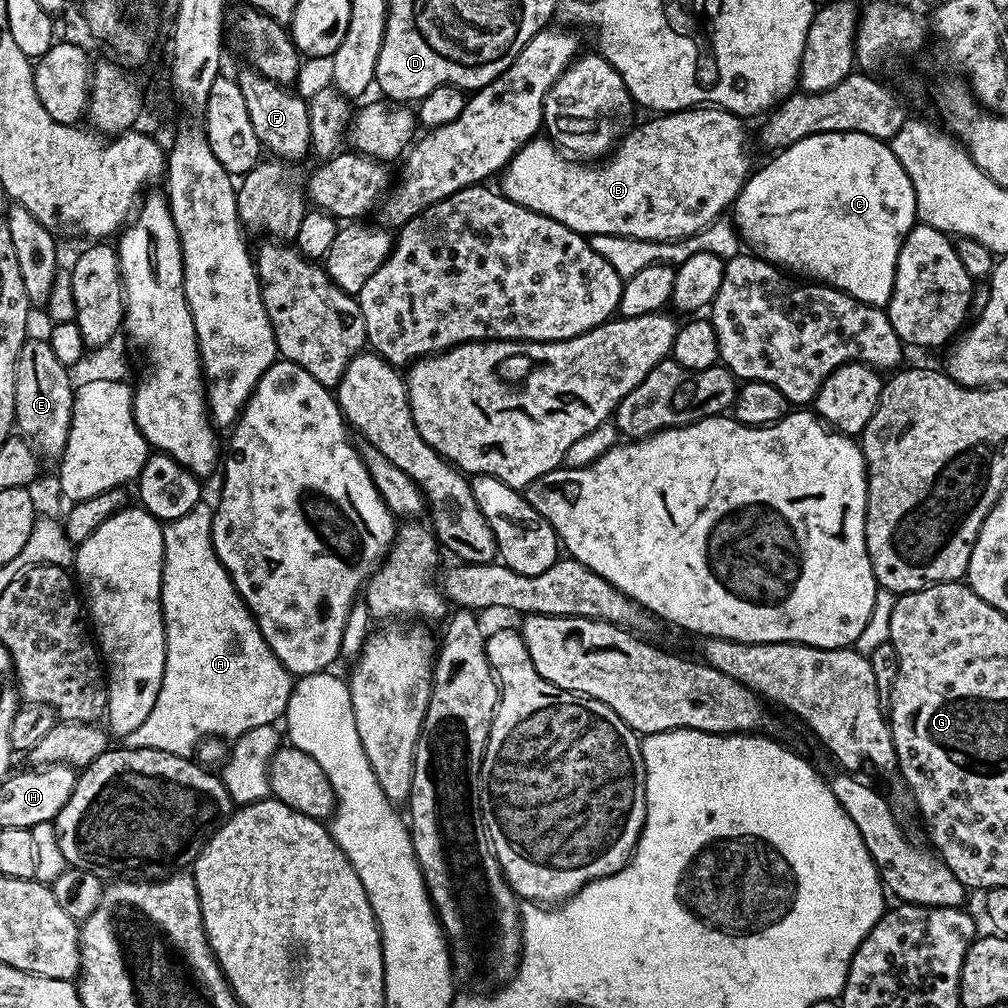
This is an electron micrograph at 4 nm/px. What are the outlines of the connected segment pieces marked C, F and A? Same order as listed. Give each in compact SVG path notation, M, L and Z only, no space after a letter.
M827 132L826 134L814 134L802 138L791 144L789 148L779 149L773 156L776 157L769 164L762 165L757 172L755 169L749 175L748 179L744 181L744 189L736 196L734 223L740 233L741 241L747 247L749 244L752 247L749 249L760 259L775 264L789 273L799 274L801 277L811 278L813 281L837 288L839 292L845 292L848 296L861 300L863 304L887 305L889 298L892 297L894 274L896 273L900 247L904 245L904 240L917 223L914 186L910 186L910 178L906 174L906 170L902 170L902 162L898 162L898 158L892 153L891 147L885 141L874 138L870 134Z
M244 66L234 76L237 86L242 90L242 98L246 98L246 111L250 114L250 123L254 126L254 134L258 134L261 145L268 148L273 157L284 162L297 162L304 155L309 155L312 146L310 134L310 114L308 100L292 92L291 87L279 84L263 76L257 68Z
M201 502L194 506L194 510L190 510L190 514L182 514L182 518L169 520L163 525L164 585L160 591L160 605L162 606L162 614L164 615L164 633L166 634L166 666L162 674L162 686L158 690L158 699L154 701L154 710L150 710L150 715L146 717L146 722L142 722L142 726L138 726L138 730L134 730L134 734L124 737L122 740L123 747L153 748L154 750L169 752L175 756L191 757L201 740L208 737L235 738L246 734L246 730L254 730L254 726L276 724L288 708L294 677L291 672L286 670L286 666L282 666L282 662L278 660L274 654L274 650L266 642L266 638L262 634L258 622L252 616L252 611L248 609L246 602L238 594L238 590L234 586L230 574L224 569L222 562L218 558L218 554L212 545L213 511L214 508L211 503Z

